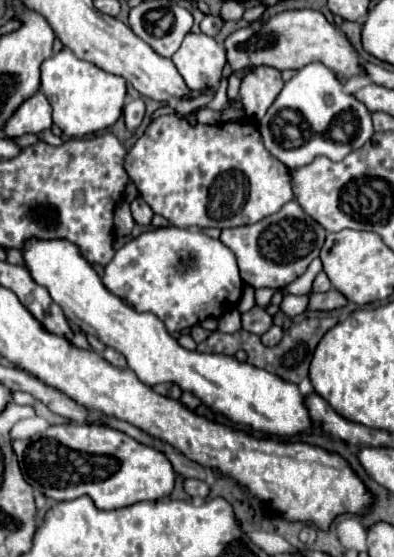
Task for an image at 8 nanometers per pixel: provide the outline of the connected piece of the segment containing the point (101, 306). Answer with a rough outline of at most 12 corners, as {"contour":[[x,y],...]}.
{"contour":[[27,238],[31,278],[147,386],[235,424],[313,428],[297,384],[181,348],[111,294],[73,242]]}

